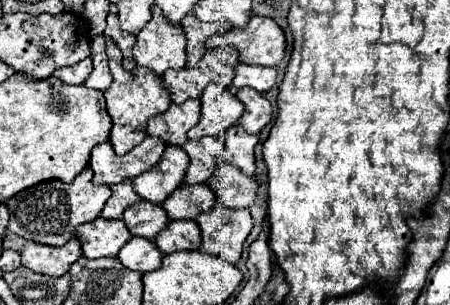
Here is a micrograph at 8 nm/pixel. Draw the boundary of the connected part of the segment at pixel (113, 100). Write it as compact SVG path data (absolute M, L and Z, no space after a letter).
M106 38L106 54L108 54L108 62L110 62L110 72L114 76L112 86L104 92L108 114L112 116L112 124L114 124L112 132L110 132L110 144L114 146L114 152L118 156L124 156L146 138L148 120L152 116L168 110L172 100L170 100L170 92L166 92L166 86L162 84L162 78L158 74L154 74L152 70L136 68L134 72L126 72L122 68L122 54L110 38Z

